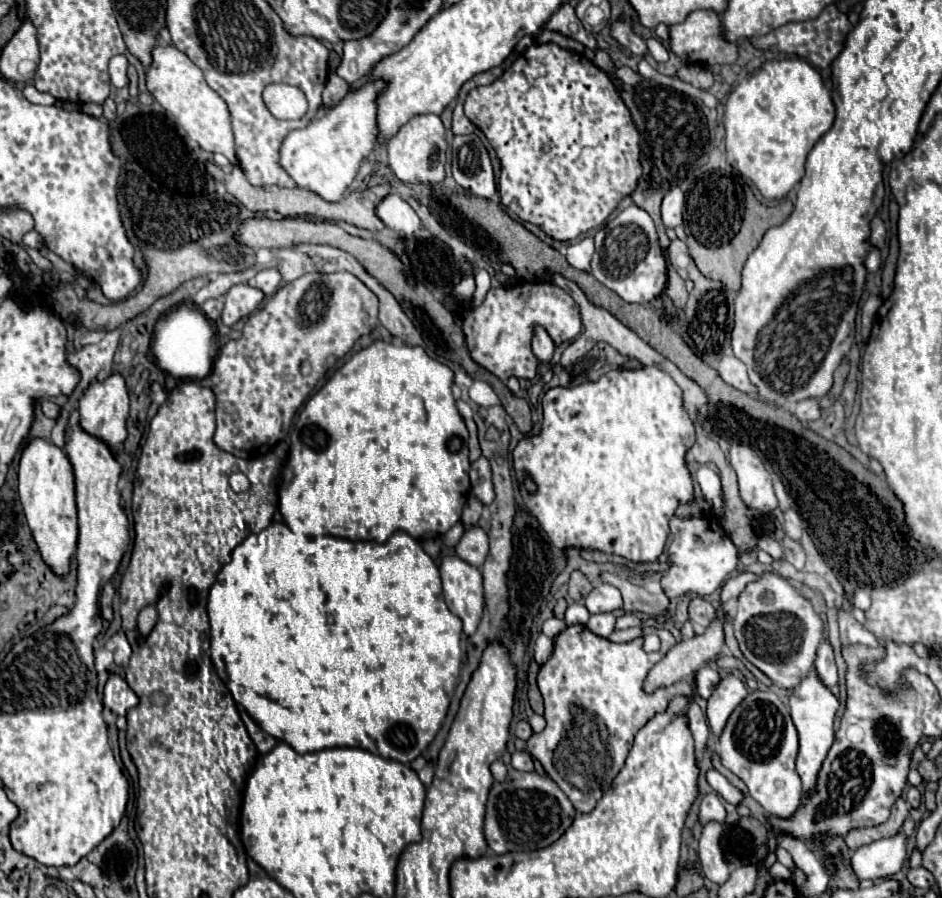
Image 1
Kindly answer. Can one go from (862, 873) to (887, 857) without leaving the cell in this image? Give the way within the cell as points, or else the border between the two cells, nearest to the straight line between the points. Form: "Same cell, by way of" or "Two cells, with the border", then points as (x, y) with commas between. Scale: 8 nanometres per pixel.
Same cell, by way of (878, 858)

